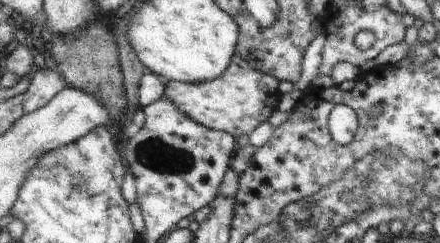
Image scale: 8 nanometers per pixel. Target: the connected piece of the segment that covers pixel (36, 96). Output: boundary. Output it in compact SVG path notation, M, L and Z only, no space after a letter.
M36 69L30 80L27 91L23 94L25 113L34 113L41 107L46 107L69 83L60 71L52 69Z

